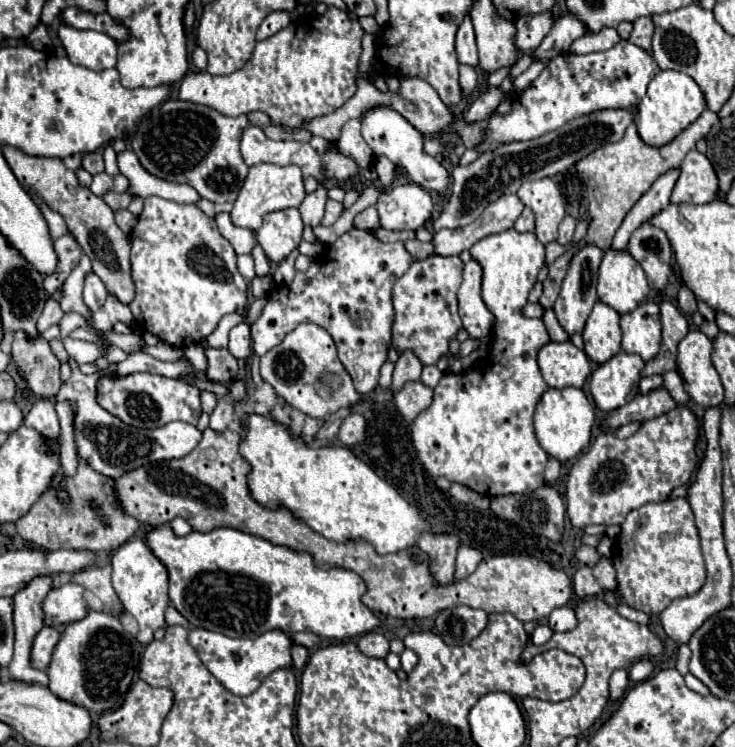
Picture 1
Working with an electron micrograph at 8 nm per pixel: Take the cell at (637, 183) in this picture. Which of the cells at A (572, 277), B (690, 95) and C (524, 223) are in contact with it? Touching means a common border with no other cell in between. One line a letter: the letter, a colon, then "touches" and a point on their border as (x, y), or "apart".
A: touches (568, 267)
B: touches (672, 139)
C: apart

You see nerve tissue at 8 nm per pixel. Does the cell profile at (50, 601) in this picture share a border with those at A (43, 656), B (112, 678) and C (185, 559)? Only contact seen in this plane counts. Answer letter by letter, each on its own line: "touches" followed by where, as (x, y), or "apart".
A: touches (52, 626)
B: touches (78, 619)
C: apart

